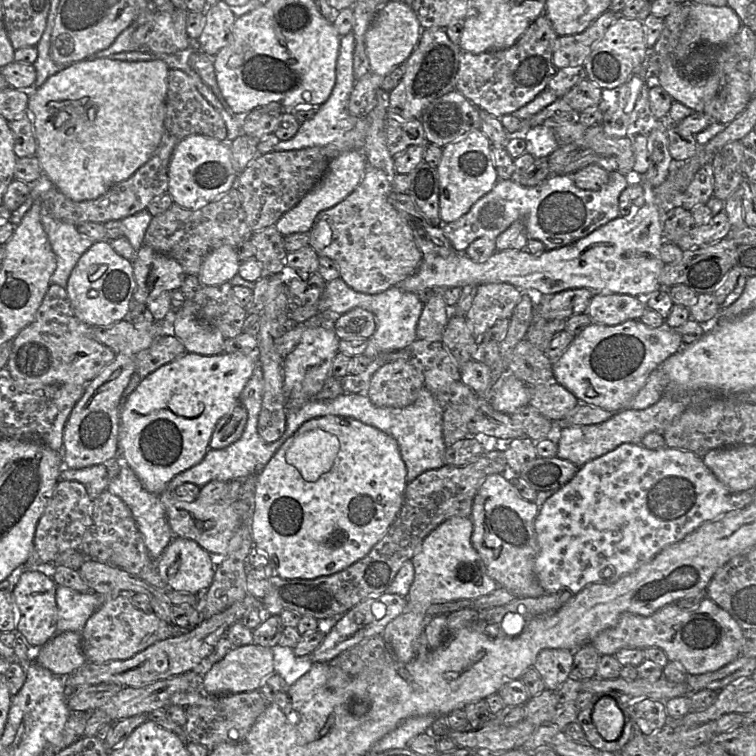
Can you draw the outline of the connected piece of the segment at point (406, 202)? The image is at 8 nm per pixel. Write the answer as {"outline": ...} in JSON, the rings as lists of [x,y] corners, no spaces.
{"outline":[[[394,178],[392,180],[392,191],[388,197],[389,202],[410,228],[422,259],[427,256],[445,258],[456,253],[445,237],[442,227],[431,225],[416,207],[408,193],[393,191],[393,181]]]}

